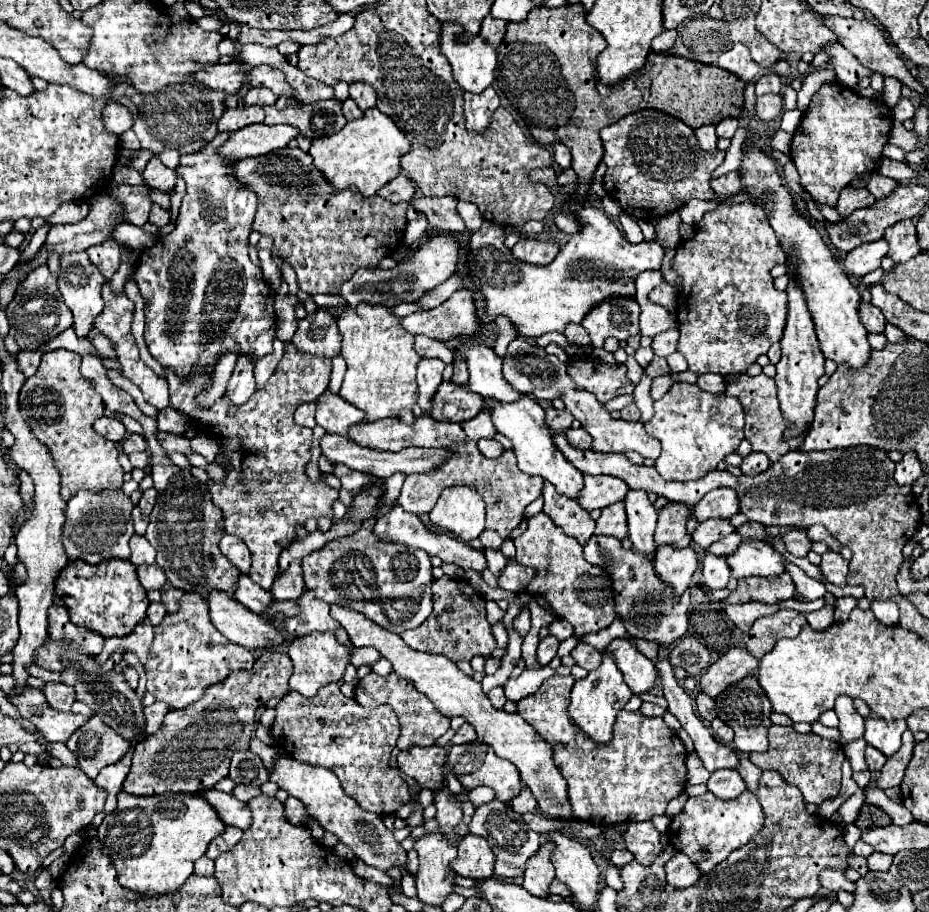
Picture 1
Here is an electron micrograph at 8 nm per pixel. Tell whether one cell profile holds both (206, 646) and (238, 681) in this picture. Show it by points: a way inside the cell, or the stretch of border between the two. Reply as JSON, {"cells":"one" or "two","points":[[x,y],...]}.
{"cells":"two","points":[[170,709],[186,708],[194,704],[204,696],[205,690],[210,685],[225,680],[227,676],[231,675],[231,672],[251,669],[255,660]]}

